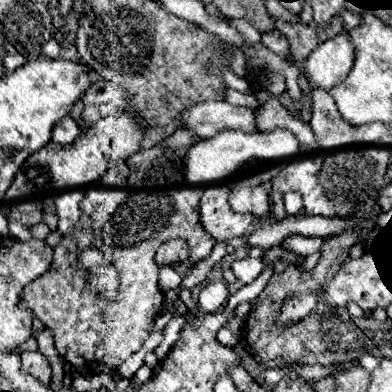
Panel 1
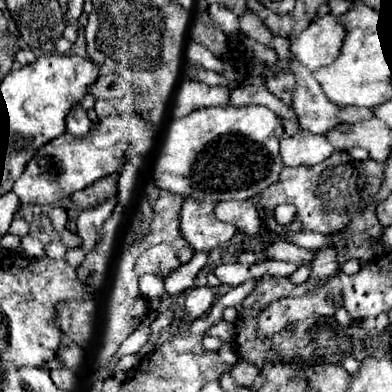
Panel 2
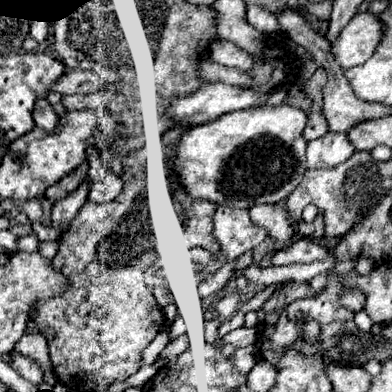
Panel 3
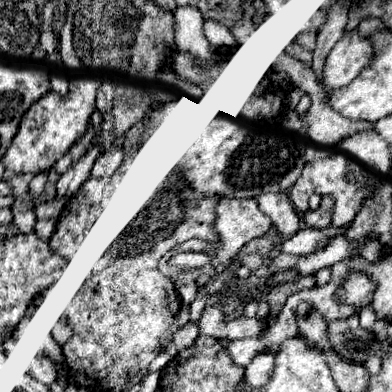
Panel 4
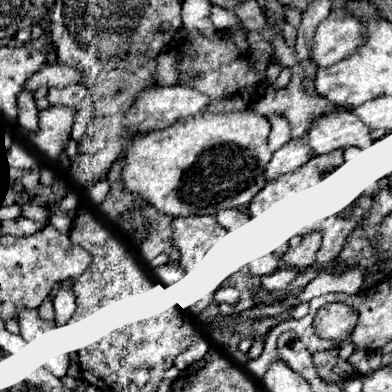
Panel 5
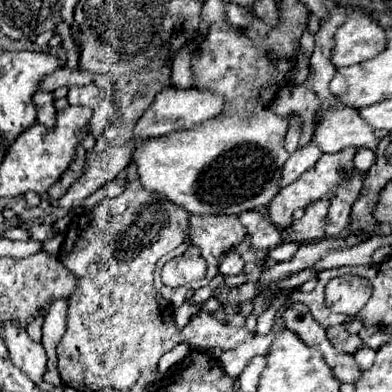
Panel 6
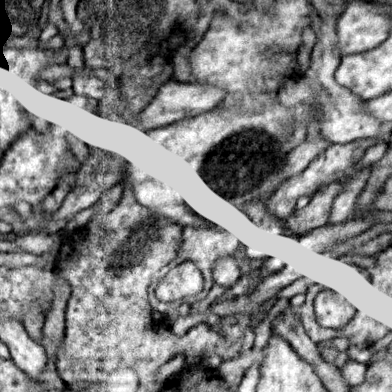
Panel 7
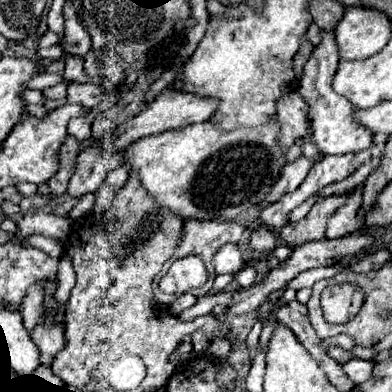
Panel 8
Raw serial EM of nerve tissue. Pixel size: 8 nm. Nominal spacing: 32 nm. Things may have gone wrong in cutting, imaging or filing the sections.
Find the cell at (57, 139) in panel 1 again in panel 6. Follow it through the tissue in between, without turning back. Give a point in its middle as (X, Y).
(47, 114)

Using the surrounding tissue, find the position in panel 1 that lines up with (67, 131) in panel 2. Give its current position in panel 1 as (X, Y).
(52, 139)

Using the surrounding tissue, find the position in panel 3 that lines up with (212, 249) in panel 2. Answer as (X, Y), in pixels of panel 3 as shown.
(246, 252)

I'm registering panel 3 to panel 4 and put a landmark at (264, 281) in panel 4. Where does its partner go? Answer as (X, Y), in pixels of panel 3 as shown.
(260, 290)

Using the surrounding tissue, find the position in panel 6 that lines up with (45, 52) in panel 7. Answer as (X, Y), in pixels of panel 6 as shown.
(41, 56)

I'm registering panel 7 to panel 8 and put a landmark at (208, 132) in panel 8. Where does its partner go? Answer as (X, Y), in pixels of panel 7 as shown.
(210, 123)

